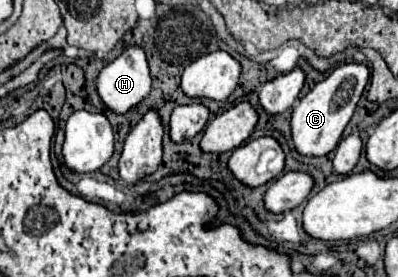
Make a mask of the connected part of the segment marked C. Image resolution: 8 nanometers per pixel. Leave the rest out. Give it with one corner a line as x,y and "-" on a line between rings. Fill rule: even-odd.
358,62
342,64
334,68
326,80
318,82
302,100
298,100
290,118
292,144
298,154
326,156
338,146
342,132
350,122
354,108
364,92
364,86
368,84
368,76
370,76
370,70
364,64
358,64

